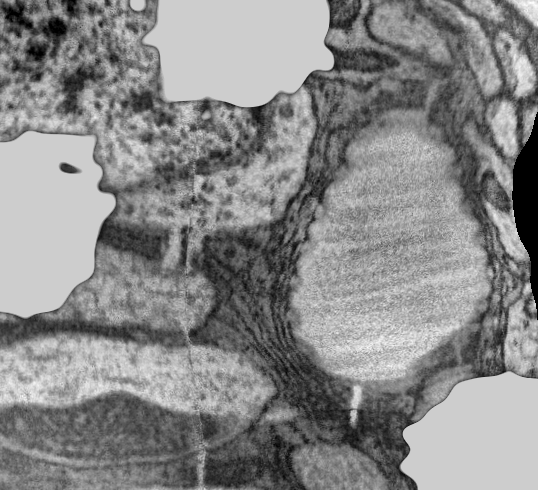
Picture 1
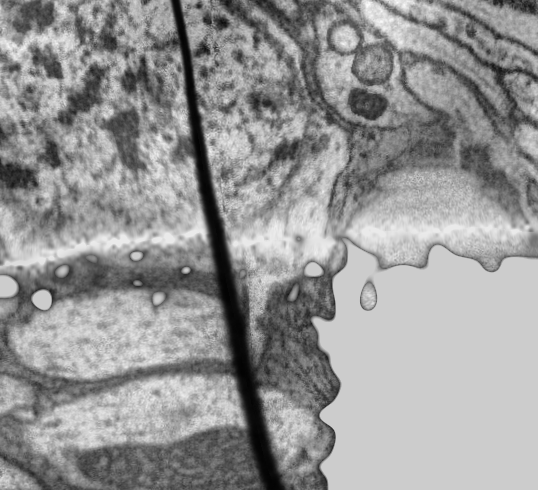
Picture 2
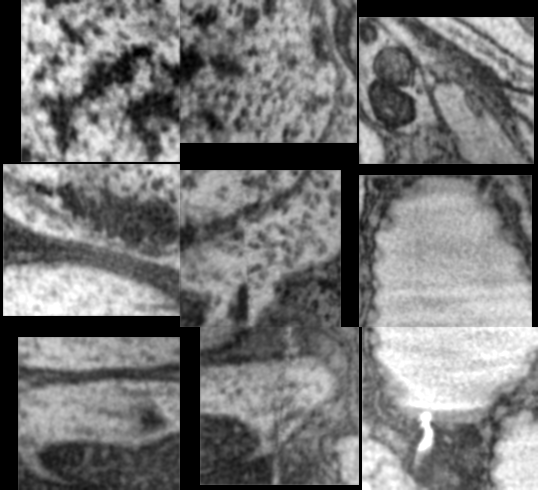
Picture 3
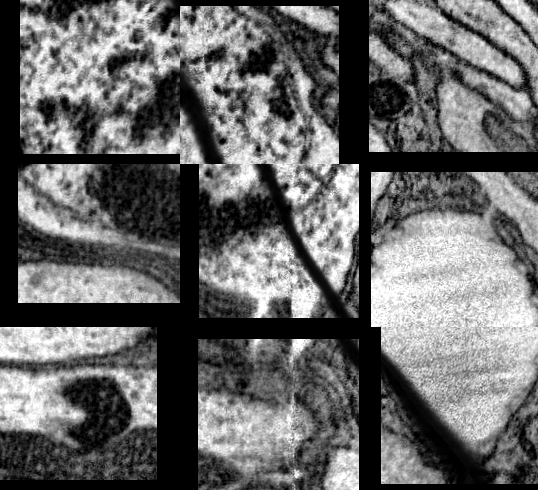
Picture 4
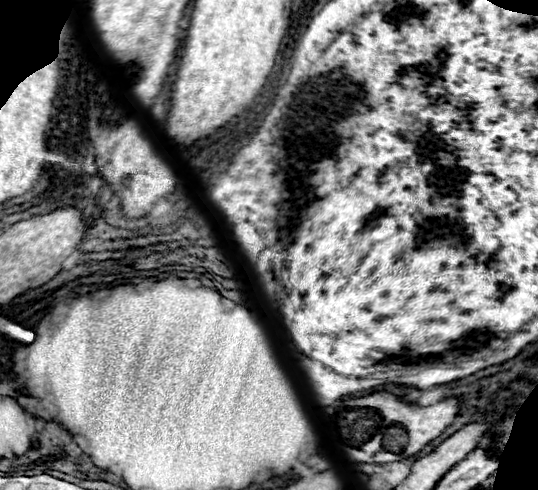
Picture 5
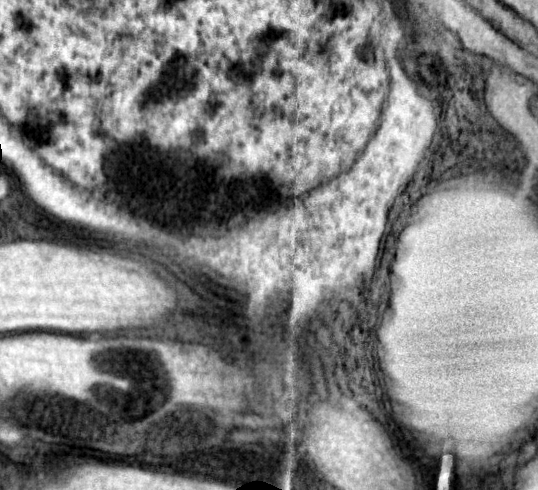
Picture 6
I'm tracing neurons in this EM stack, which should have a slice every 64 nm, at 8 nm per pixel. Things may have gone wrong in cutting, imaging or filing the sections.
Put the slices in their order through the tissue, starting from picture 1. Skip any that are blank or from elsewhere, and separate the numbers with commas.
1, 2, 3, 5, 4, 6

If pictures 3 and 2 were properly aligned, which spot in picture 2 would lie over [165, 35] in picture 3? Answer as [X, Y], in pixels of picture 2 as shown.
[117, 47]

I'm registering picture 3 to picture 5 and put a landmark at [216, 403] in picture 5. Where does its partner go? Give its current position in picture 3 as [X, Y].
[446, 292]

